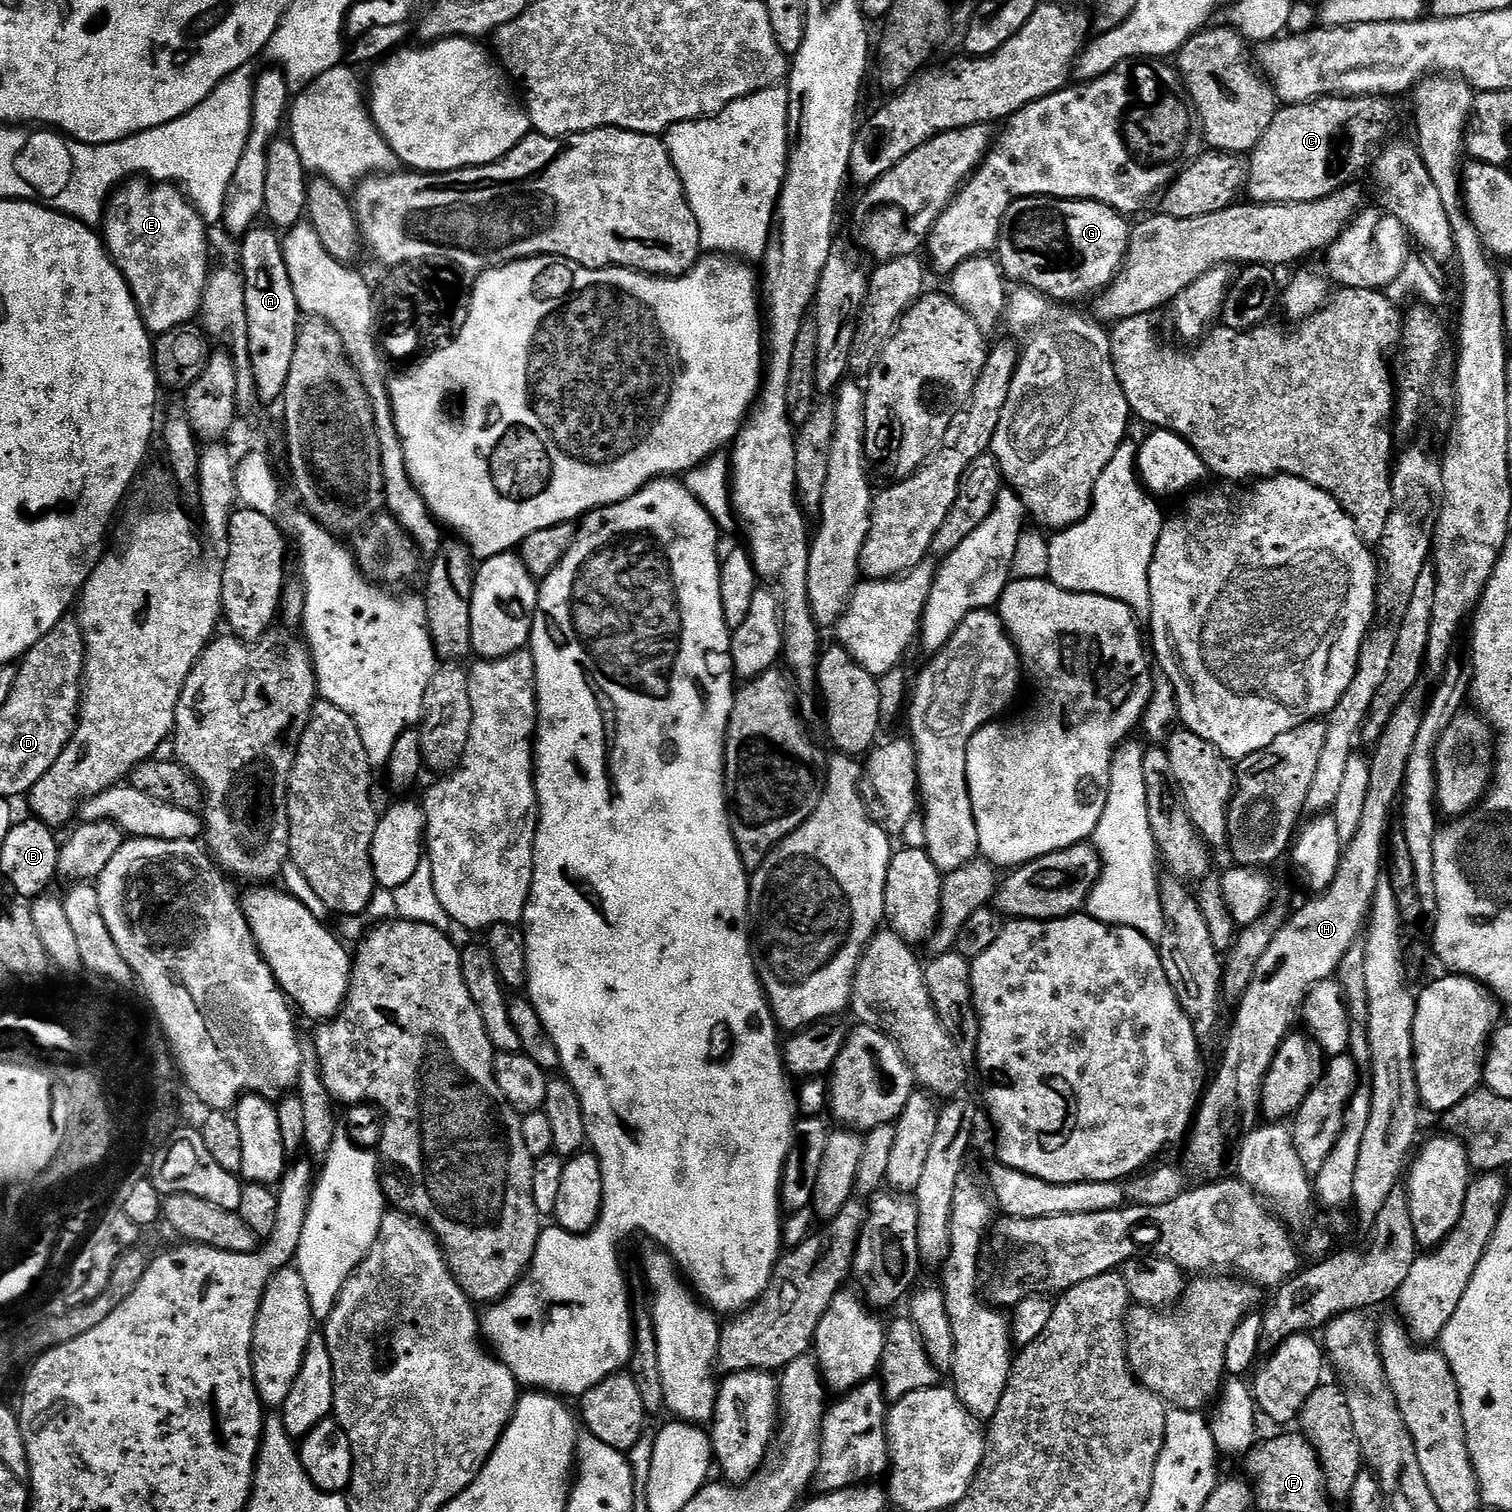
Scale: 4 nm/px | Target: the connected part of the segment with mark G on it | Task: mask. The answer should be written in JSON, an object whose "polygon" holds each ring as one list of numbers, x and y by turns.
{"polygon":[[1018,198,1002,214,994,249,1000,271,1009,281,1021,280,1028,284,1024,286,1056,302,1095,293,1116,275,1128,252,1130,224,1124,220,1121,213,1097,200]]}

